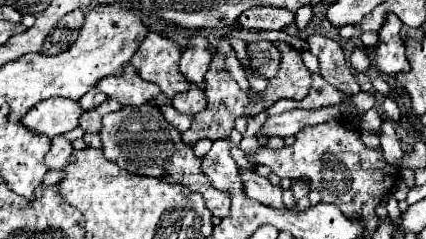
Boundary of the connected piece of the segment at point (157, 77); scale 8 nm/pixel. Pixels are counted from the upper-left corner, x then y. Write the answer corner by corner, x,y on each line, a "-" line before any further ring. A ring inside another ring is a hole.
150,31
132,57
132,65
142,79
156,83
166,97
174,97
190,89
190,81
186,81
178,69
180,57
182,47
178,43
164,37
160,31

